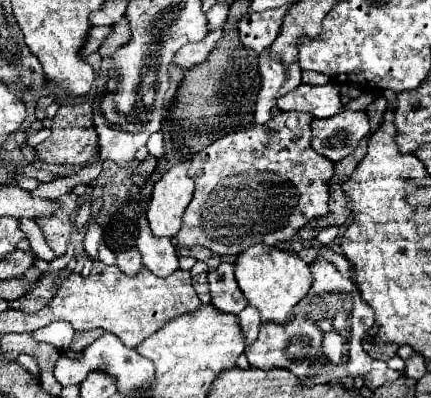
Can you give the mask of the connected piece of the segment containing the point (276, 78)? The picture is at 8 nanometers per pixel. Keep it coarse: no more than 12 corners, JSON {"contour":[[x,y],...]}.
{"contour":[[260,53],[262,89],[254,121],[264,125],[276,99],[300,83],[300,65],[290,73],[280,61]]}

